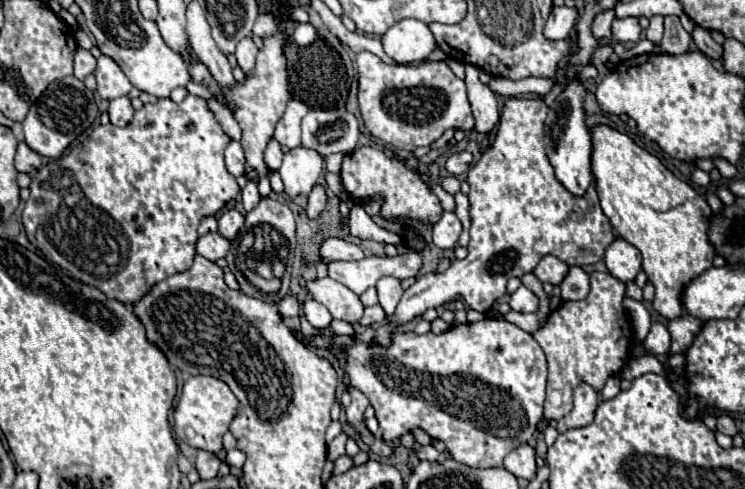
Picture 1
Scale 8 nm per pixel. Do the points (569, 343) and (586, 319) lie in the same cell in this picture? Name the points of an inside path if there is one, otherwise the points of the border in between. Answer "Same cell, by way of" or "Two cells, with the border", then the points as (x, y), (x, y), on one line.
Same cell, by way of (578, 332)

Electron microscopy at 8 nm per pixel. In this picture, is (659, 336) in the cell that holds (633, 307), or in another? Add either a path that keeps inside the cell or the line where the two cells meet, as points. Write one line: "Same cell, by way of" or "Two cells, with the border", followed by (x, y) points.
Two cells, with the border (641, 343), (646, 339), (646, 336), (650, 333), (650, 328), (652, 327), (653, 322)

